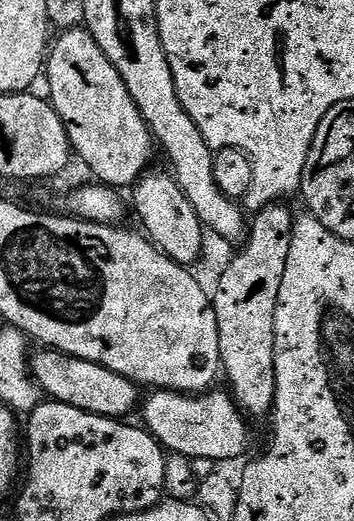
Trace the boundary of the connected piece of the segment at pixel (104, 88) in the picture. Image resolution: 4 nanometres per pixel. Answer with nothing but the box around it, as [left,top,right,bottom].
[46,29,154,188]

